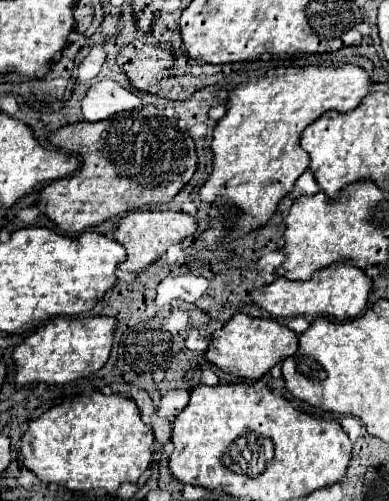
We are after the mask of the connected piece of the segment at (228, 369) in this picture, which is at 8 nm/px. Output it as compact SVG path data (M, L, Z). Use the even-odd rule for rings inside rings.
M234 314L232 320L214 334L210 348L206 350L206 360L214 366L218 366L222 372L242 378L258 380L262 378L272 366L284 362L288 356L294 356L298 352L298 336L278 324L276 320L266 318L250 318L246 314Z

